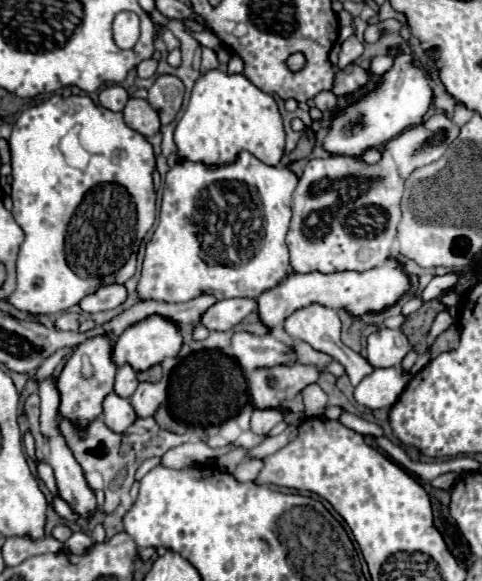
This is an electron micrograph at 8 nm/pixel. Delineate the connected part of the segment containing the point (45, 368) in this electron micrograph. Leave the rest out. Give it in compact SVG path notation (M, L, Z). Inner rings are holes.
M64 347L64 349L58 349L52 357L48 357L38 369L36 369L36 373L34 373L34 379L36 381L42 381L42 379L46 379L48 375L52 375L52 371L56 369L56 363L60 363L62 361L62 357L66 357L70 353L70 349L68 347Z

